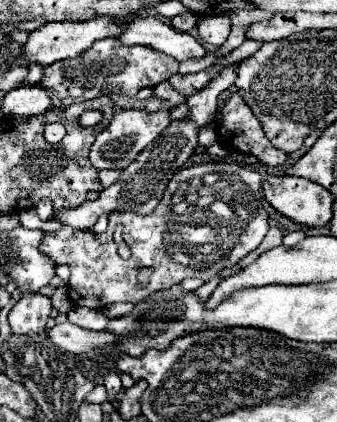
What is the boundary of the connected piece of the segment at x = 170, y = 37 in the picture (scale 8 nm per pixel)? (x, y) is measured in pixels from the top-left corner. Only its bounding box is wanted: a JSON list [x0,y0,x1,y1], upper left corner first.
[119,16,207,62]

